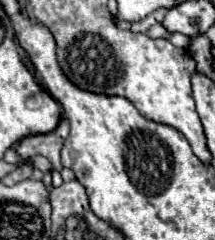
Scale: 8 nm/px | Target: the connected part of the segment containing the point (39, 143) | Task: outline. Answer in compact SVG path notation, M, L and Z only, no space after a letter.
M60 121L60 125L52 131L52 133L46 133L46 135L30 135L30 137L24 137L18 145L18 155L28 159L32 155L44 155L52 167L56 171L62 171L62 163L60 163L60 149L62 149L62 141L68 137L68 131L66 131L66 121Z

